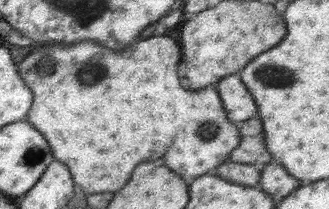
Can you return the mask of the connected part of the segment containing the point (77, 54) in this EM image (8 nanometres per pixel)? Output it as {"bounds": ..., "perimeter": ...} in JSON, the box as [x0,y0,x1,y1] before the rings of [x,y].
{"bounds":[20,37,240,193],"perimeter":[[[150,37],[137,40],[124,51],[110,51],[96,43],[78,43],[72,47],[58,47],[48,43],[28,54],[20,63],[20,75],[28,79],[28,87],[36,91],[36,107],[28,122],[48,135],[52,155],[66,163],[76,185],[86,193],[104,193],[122,189],[136,163],[164,159],[166,167],[184,179],[194,179],[227,161],[228,155],[240,143],[239,125],[227,118],[226,110],[216,87],[202,91],[188,91],[178,87],[176,75],[181,48],[170,37]]]}

